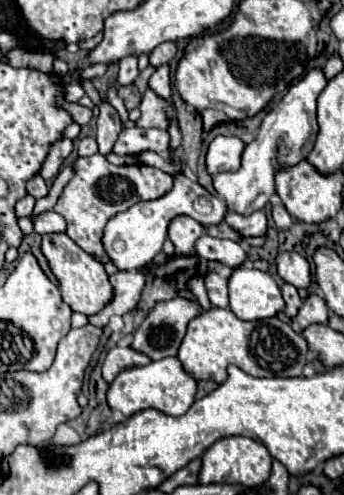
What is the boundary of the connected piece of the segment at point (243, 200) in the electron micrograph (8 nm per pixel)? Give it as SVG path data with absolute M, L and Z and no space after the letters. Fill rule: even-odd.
M310 69L298 83L294 83L288 93L280 99L276 109L272 109L258 131L256 141L244 147L242 165L234 173L218 173L214 175L214 189L226 201L228 211L238 215L250 215L260 211L268 201L270 195L276 191L274 187L274 171L284 165L292 165L308 155L316 133L316 97L326 87L326 77L322 69Z

